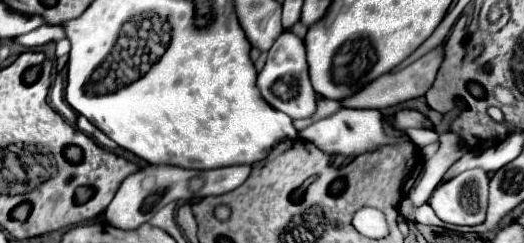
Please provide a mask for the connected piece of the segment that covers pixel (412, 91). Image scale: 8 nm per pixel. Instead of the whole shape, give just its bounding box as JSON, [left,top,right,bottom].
[340,46,444,110]

